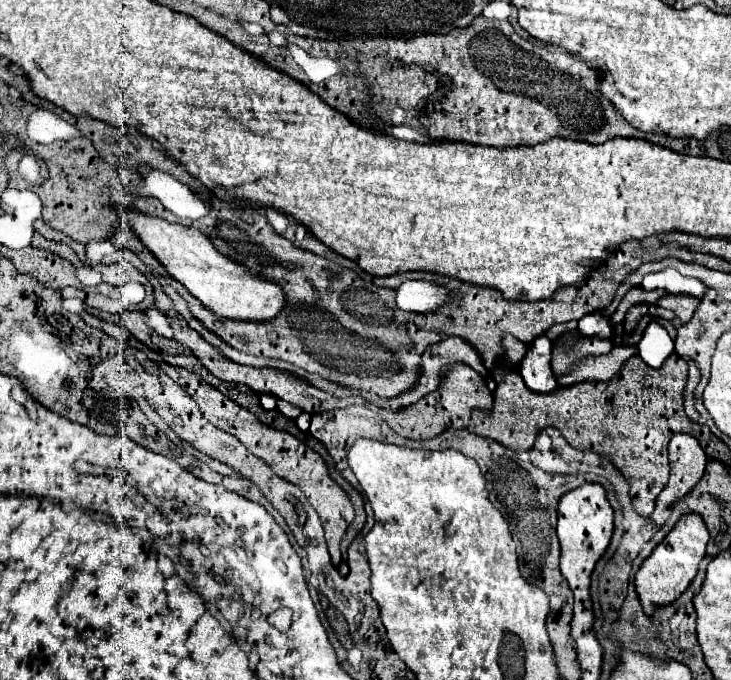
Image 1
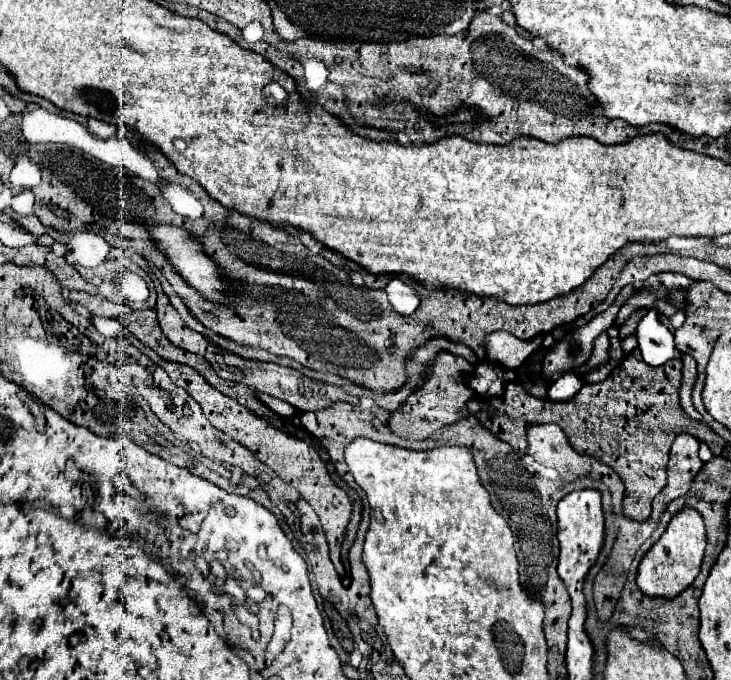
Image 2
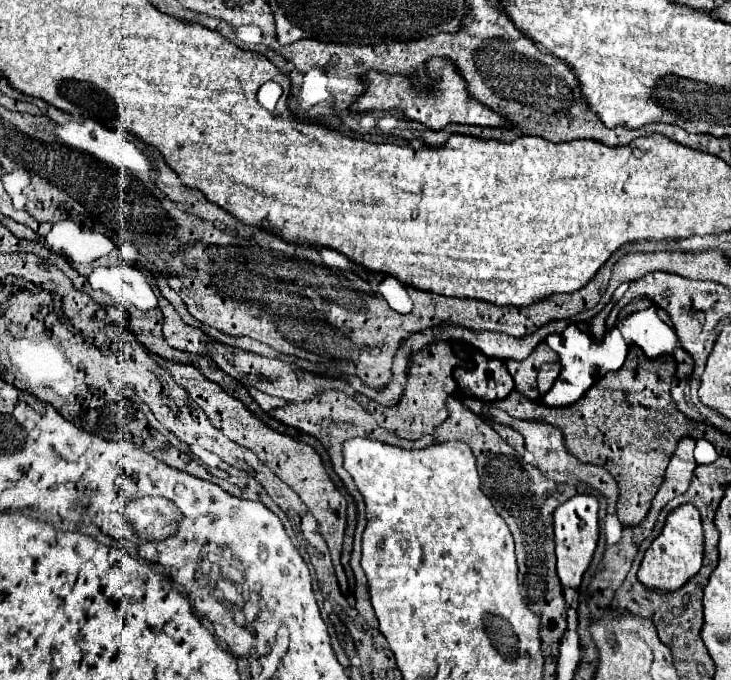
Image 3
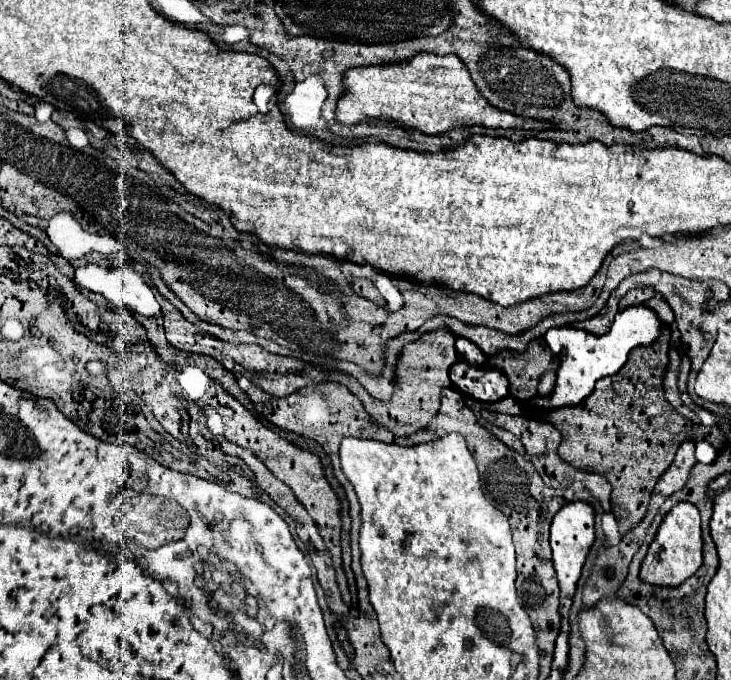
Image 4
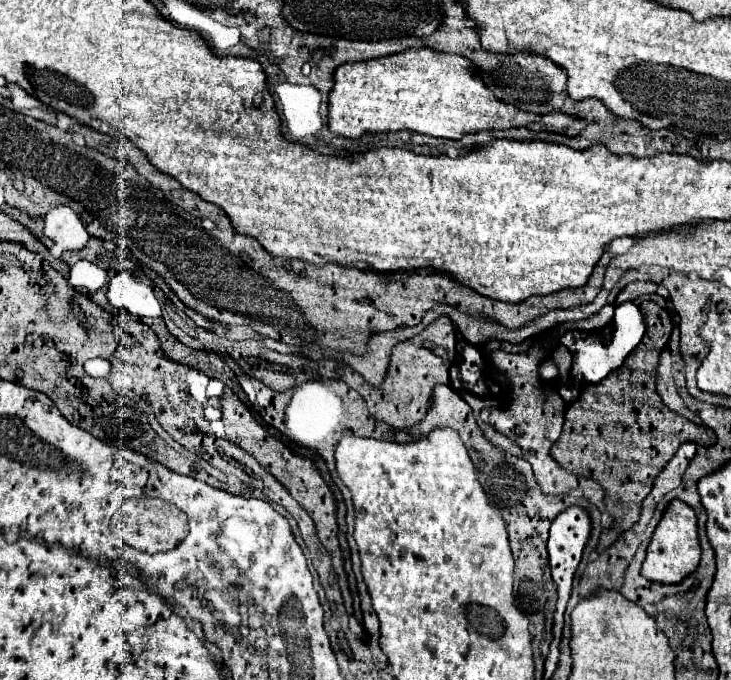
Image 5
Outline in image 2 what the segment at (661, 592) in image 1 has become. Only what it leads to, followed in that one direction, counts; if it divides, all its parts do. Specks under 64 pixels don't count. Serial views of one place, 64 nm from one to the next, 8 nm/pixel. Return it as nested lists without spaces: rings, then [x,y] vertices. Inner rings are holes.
[[[684,508],[672,518],[662,538],[642,558],[636,576],[638,588],[650,598],[676,598],[698,576],[704,558],[704,548],[706,548],[706,528],[702,516],[692,508]]]

